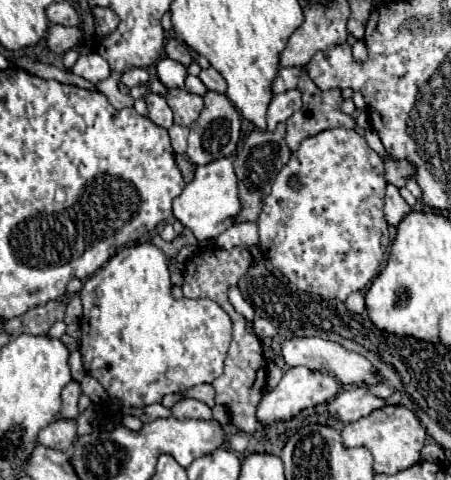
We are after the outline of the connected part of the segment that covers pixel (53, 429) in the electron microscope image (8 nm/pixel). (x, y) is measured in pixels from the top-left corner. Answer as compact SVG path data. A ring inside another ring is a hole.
M58 419L38 433L38 443L56 451L68 451L76 437L76 421Z

